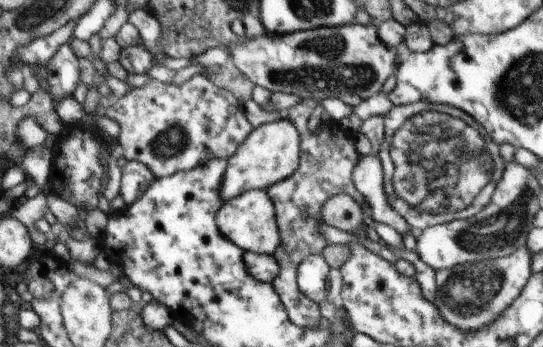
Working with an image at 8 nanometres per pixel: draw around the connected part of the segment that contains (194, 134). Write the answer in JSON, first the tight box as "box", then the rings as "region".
{"box":[106,74,254,178],"region":[[[202,74],[192,76],[180,86],[152,79],[144,86],[133,87],[107,109],[106,118],[120,126],[120,134],[115,141],[120,144],[123,157],[128,162],[141,162],[152,171],[155,178],[166,178],[174,176],[176,172],[192,170],[212,159],[229,159],[254,129],[245,117],[242,102],[232,92],[216,86]]]}

